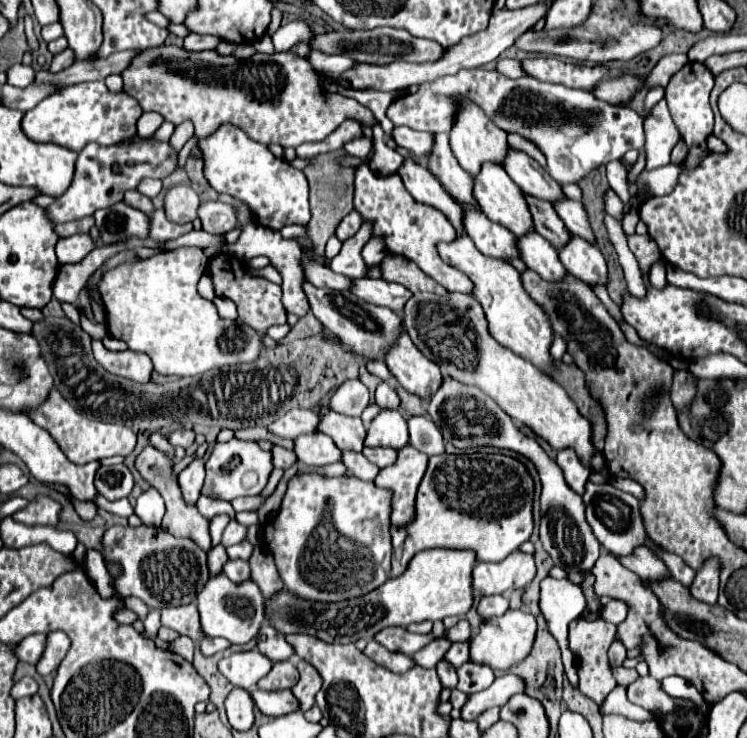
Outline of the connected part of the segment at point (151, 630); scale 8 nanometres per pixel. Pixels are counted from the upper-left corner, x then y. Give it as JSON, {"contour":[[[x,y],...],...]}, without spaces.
{"contour":[[[150,609],[148,617],[144,619],[144,627],[146,627],[146,637],[154,639],[160,629],[160,611],[158,609]]]}

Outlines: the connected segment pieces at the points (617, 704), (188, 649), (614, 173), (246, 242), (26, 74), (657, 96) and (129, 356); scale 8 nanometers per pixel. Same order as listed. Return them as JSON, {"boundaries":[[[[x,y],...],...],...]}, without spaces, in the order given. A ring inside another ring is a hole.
{"boundaries":[[[[616,685],[614,691],[606,697],[606,701],[602,703],[600,713],[620,713],[620,715],[626,715],[626,717],[636,719],[636,721],[656,719],[650,711],[644,711],[642,707],[630,703],[628,697],[626,697],[626,689],[622,685]]],[[[178,637],[178,639],[174,639],[170,645],[168,645],[168,649],[170,651],[174,651],[174,653],[178,653],[178,655],[182,655],[186,661],[192,661],[192,653],[194,653],[194,641],[192,639],[188,639],[188,637]]],[[[610,161],[606,165],[606,175],[608,175],[608,183],[610,187],[618,193],[618,197],[622,201],[628,201],[630,193],[628,193],[628,183],[626,183],[626,167],[620,161]]],[[[250,223],[242,229],[242,235],[234,245],[224,247],[224,253],[230,253],[230,255],[266,255],[270,259],[270,263],[284,277],[282,303],[284,303],[286,311],[294,313],[294,315],[306,315],[310,305],[306,301],[306,293],[302,293],[302,281],[306,281],[306,277],[302,273],[302,251],[300,251],[296,239],[284,239],[284,237],[280,237],[280,233],[274,233],[274,229],[262,229],[262,225]]],[[[14,65],[6,71],[8,75],[8,83],[14,85],[14,87],[26,87],[32,83],[32,75],[34,75],[34,69],[30,65]]],[[[660,87],[652,89],[652,91],[644,97],[644,117],[650,113],[650,109],[652,109],[660,99],[664,99],[664,91],[662,91]]],[[[98,339],[92,341],[92,349],[94,349],[96,361],[106,371],[110,371],[114,375],[134,379],[134,381],[142,381],[142,383],[146,383],[150,379],[152,361],[144,353],[134,353],[130,349],[126,349],[126,351],[110,351]]]]}

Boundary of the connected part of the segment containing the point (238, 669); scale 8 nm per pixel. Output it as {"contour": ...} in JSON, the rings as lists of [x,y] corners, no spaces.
{"contour":[[[258,649],[238,651],[224,657],[218,663],[218,669],[232,685],[254,691],[256,683],[272,669],[272,661],[264,657]]]}

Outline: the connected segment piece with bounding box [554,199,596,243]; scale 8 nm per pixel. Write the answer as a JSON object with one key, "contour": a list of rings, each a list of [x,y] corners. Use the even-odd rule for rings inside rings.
{"contour":[[[566,199],[566,201],[554,203],[554,209],[560,215],[560,219],[566,223],[566,227],[570,229],[570,233],[574,233],[574,235],[578,235],[578,237],[582,237],[582,239],[586,239],[590,243],[596,243],[594,231],[592,231],[590,221],[588,221],[586,207],[582,203]]]}

